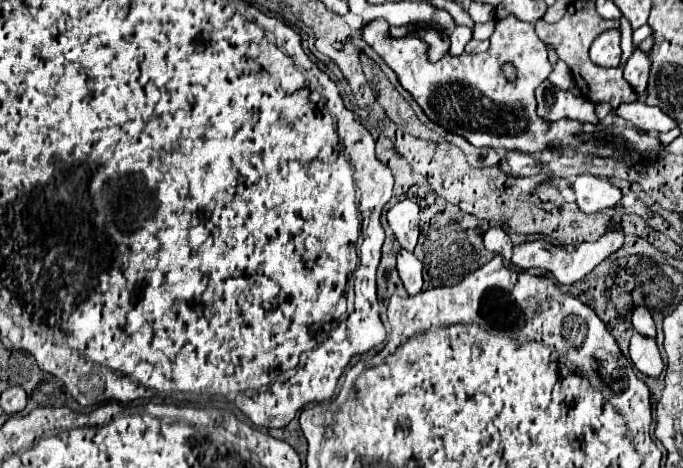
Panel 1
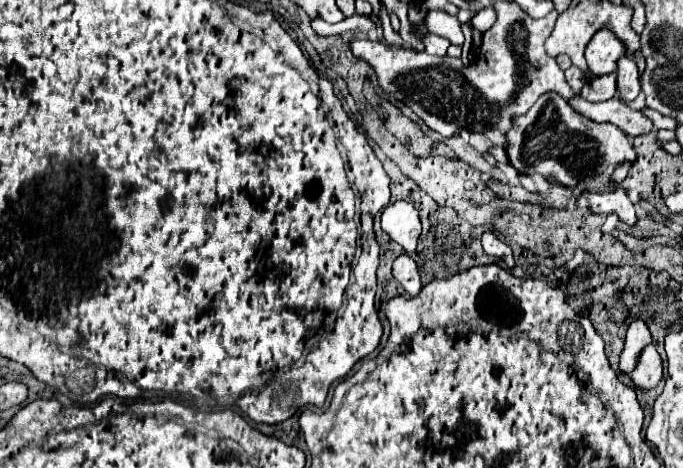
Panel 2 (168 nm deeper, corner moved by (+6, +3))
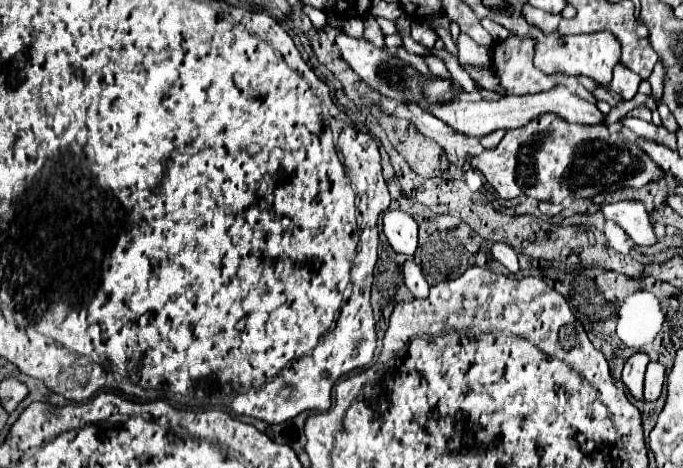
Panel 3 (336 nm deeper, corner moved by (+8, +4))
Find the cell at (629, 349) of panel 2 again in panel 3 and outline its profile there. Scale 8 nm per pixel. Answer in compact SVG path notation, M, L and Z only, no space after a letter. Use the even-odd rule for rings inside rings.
M636 353L626 361L624 371L622 371L624 385L630 389L630 393L638 401L644 401L644 373L646 373L648 361L650 359L646 353Z

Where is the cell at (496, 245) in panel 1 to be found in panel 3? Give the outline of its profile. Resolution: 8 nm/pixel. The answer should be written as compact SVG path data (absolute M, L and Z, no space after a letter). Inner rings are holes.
M494 243L492 257L498 263L502 263L504 267L508 267L510 273L518 273L518 269L520 269L518 267L518 255L516 255L516 251L510 245L506 245L506 243Z

